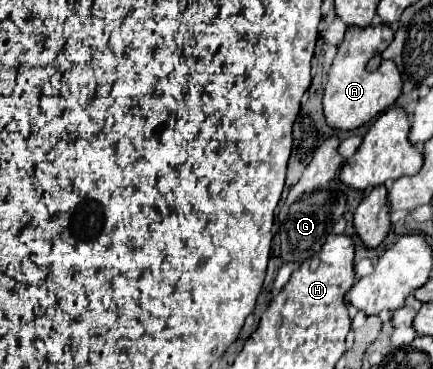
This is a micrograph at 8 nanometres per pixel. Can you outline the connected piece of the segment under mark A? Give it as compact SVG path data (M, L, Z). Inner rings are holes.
M383 22L371 24L367 28L347 28L345 38L339 44L339 50L329 68L329 78L325 84L323 110L325 110L329 126L341 128L341 130L355 130L395 104L403 88L401 74L395 62L383 60L377 70L373 72L367 70L367 62L377 52L383 52L391 44L393 34L395 34L393 28Z

